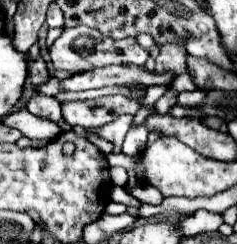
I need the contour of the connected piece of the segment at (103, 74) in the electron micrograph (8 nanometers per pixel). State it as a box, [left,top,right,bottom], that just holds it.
[60,66,172,90]

